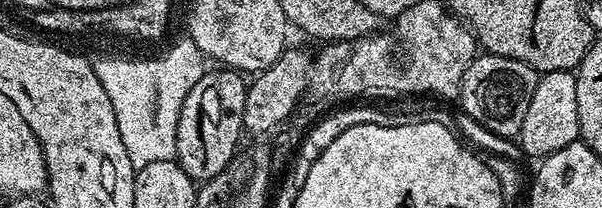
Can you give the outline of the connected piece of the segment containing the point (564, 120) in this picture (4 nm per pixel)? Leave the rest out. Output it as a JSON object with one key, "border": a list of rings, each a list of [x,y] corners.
{"border":[[[571,71],[541,74],[536,83],[536,91],[532,91],[532,103],[528,103],[528,111],[524,114],[524,123],[520,123],[517,144],[522,144],[522,149],[528,156],[541,159],[560,151],[560,147],[568,147],[568,143],[579,140],[579,131],[575,74]]]}

